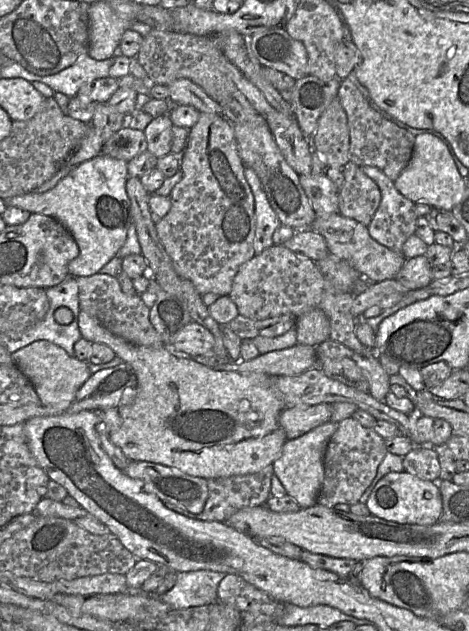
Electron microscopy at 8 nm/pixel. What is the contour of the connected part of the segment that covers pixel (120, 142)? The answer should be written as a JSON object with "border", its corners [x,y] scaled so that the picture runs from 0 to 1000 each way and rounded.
{"border":[[[267,200],[222,227],[217,242],[275,257],[311,238],[313,222],[307,208]]]}

